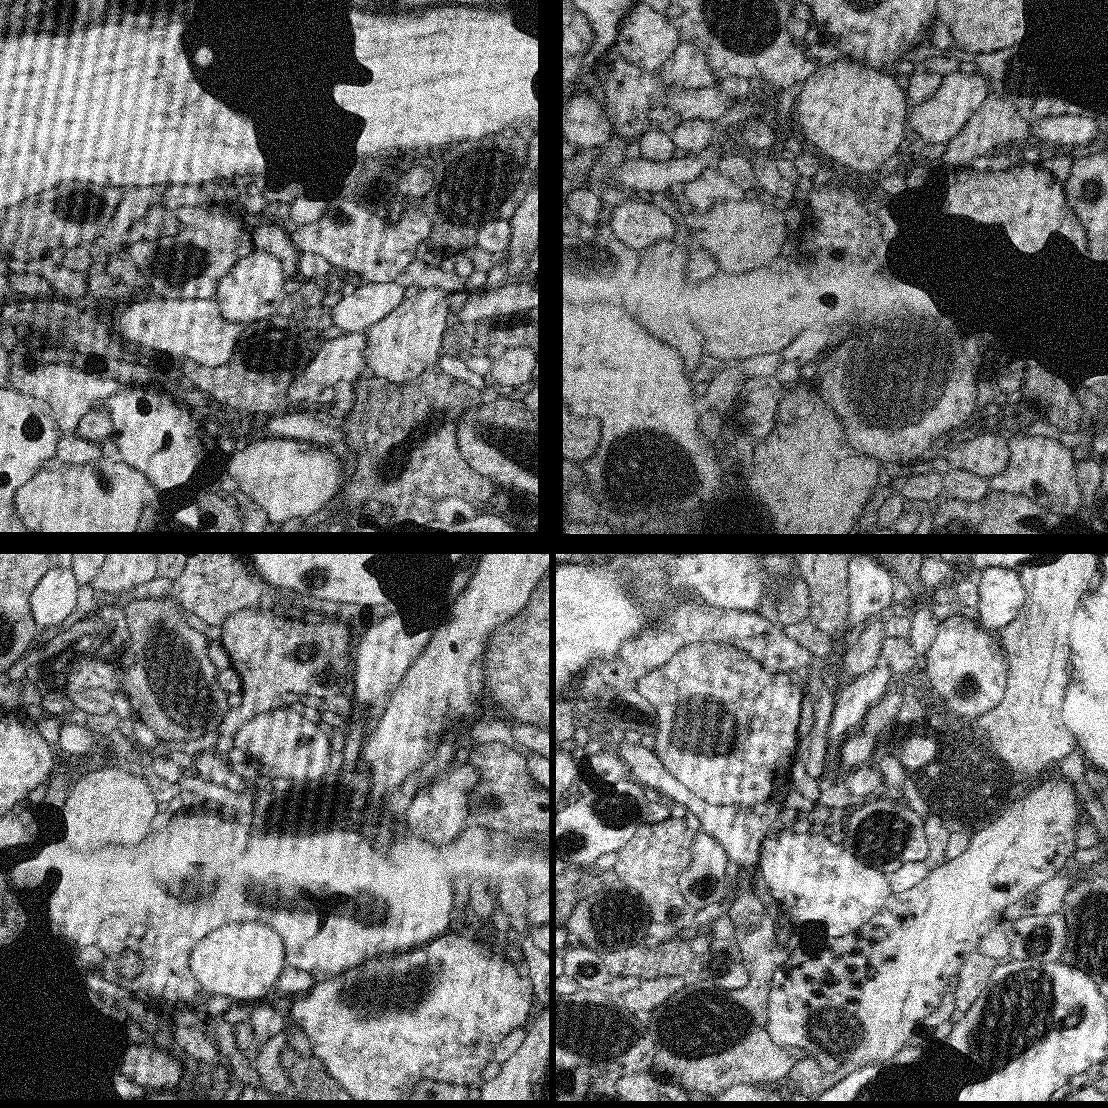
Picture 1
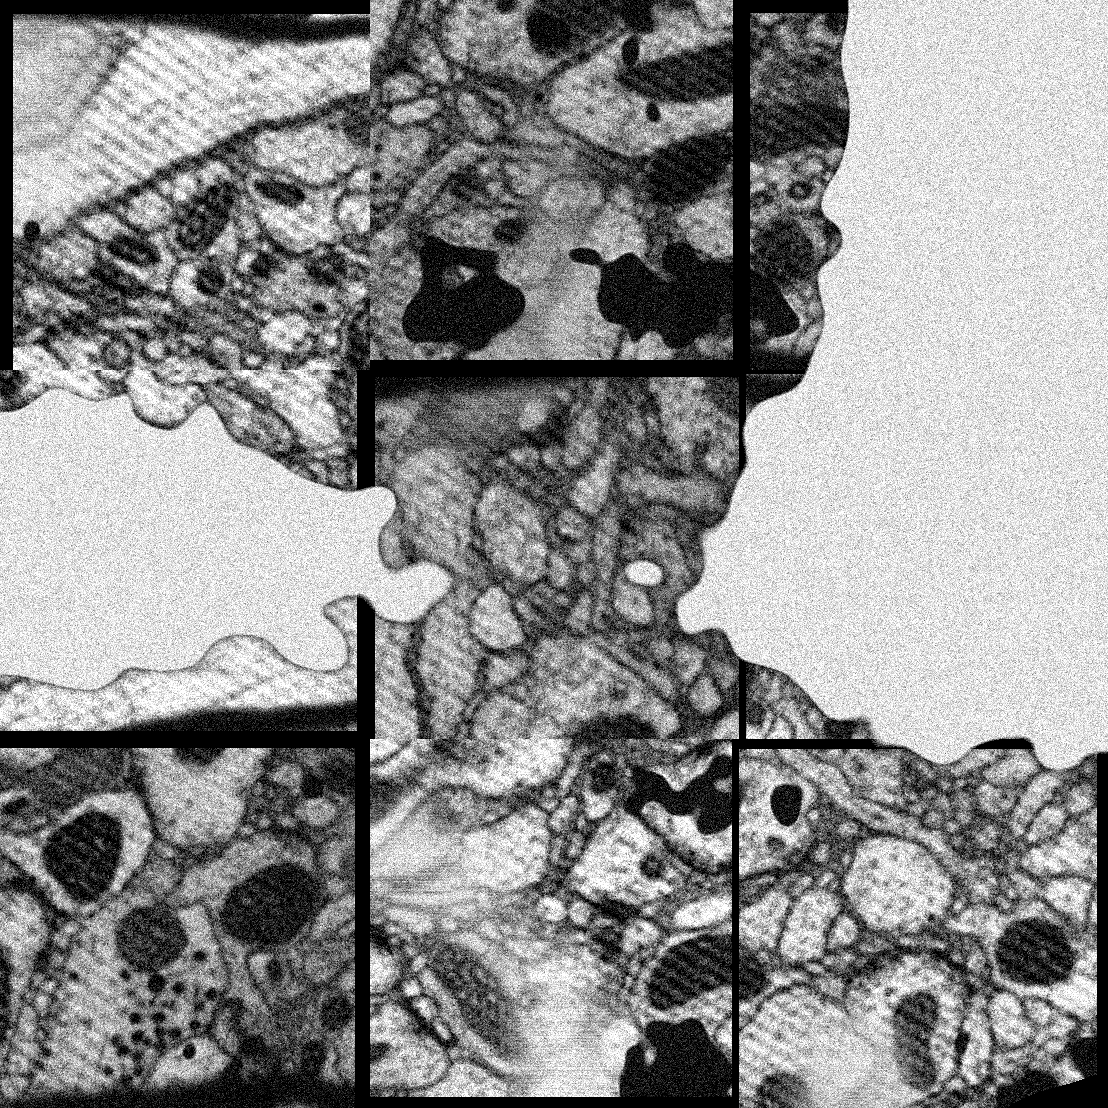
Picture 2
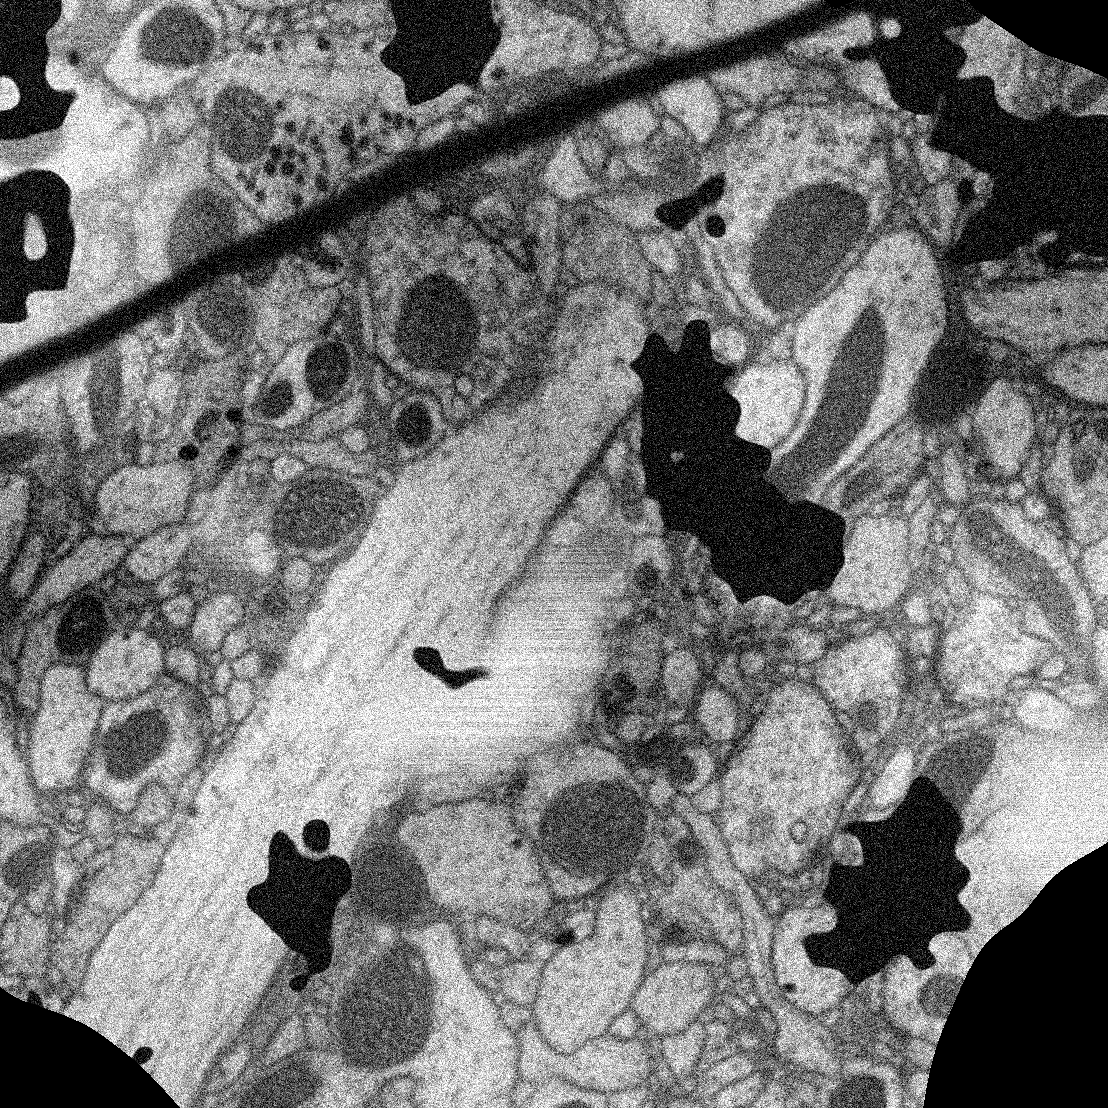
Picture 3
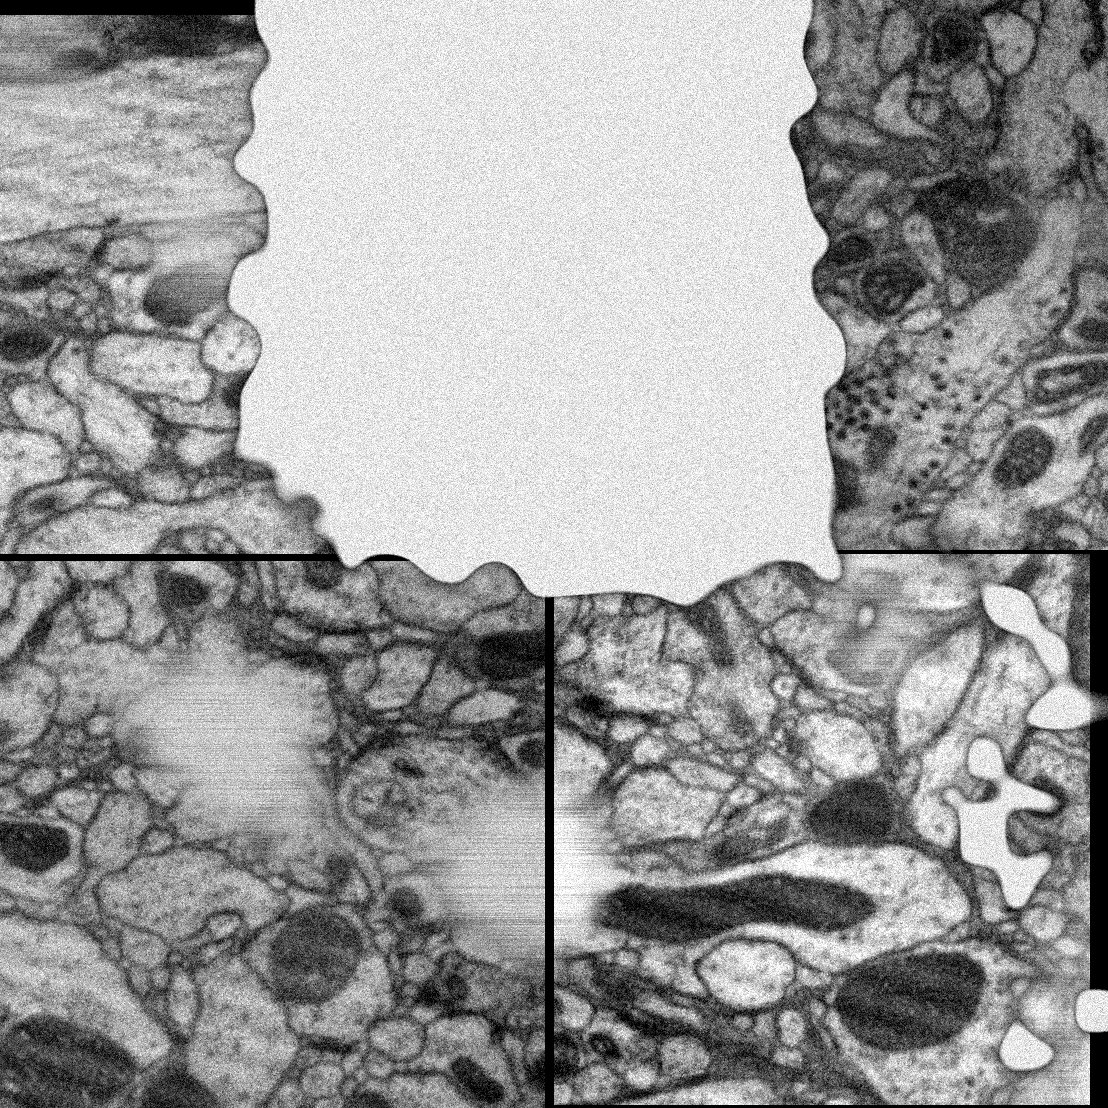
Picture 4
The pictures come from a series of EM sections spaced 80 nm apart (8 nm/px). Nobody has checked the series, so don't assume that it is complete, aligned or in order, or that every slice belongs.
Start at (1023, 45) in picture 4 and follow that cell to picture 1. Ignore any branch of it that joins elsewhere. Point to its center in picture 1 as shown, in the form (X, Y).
(1001, 596)

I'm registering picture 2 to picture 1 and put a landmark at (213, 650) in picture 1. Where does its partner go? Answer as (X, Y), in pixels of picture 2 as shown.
(450, 1035)

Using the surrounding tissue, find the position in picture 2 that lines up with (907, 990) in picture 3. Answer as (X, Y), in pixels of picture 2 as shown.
(913, 982)

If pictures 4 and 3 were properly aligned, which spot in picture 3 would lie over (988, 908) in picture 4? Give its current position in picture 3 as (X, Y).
(922, 217)

